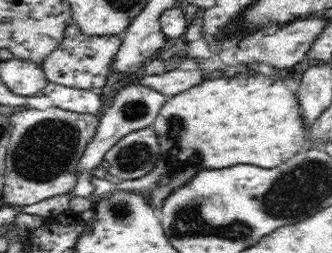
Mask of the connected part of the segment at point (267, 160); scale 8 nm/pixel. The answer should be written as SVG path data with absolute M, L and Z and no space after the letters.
M269 71L256 78L208 80L171 96L159 110L152 127L160 147L154 168L134 182L121 184L120 181L120 190L144 195L148 205L156 210L164 199L204 169L236 164L279 167L301 151L306 136L297 97L282 78L275 78Z

